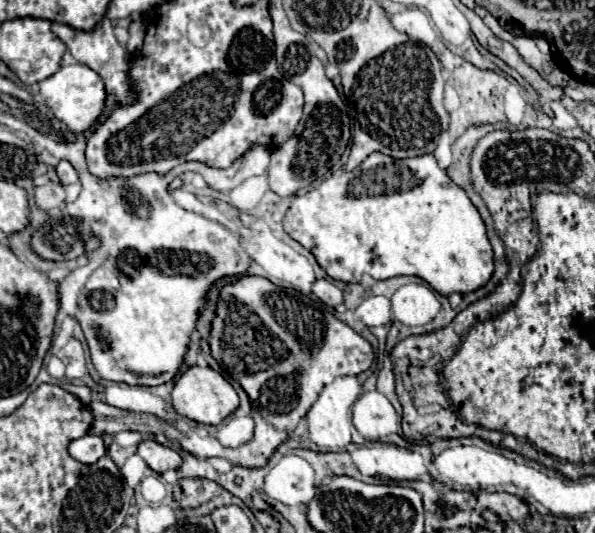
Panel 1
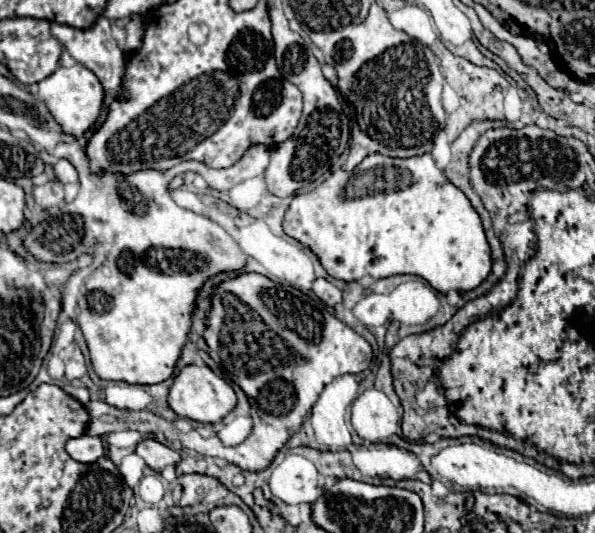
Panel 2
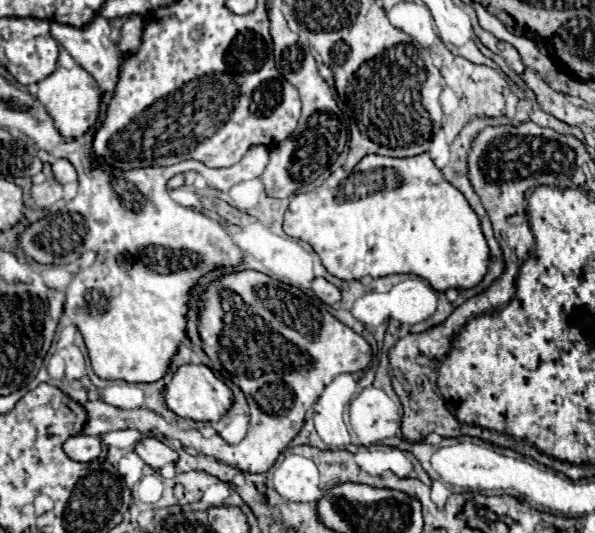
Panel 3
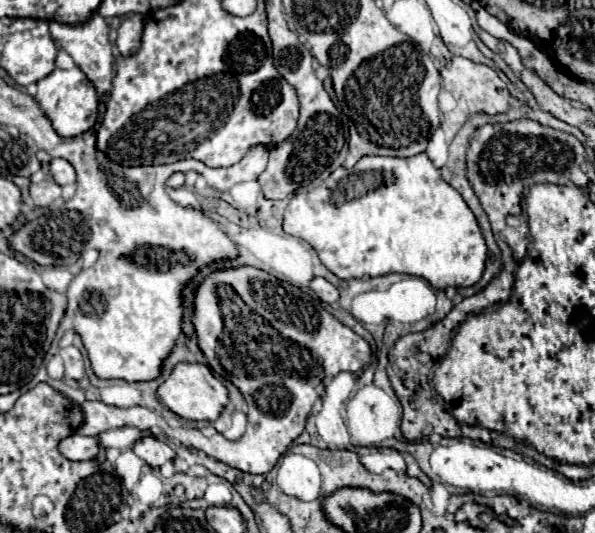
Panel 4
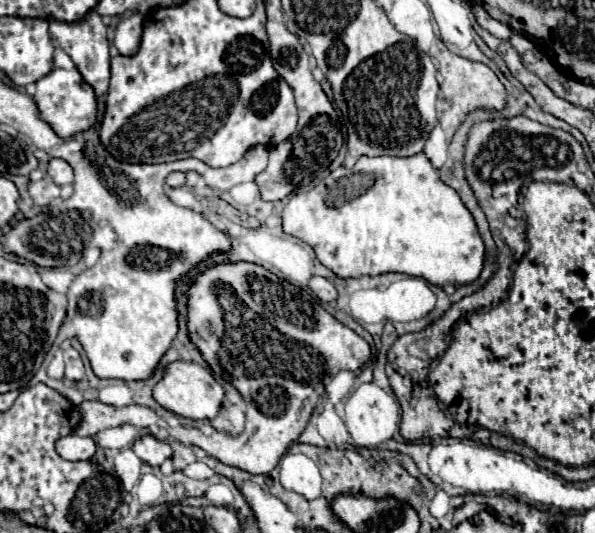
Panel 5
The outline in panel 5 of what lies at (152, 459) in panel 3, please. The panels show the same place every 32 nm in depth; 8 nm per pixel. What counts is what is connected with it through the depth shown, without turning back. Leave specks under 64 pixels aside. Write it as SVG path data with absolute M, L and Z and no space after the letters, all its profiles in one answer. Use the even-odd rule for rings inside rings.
M150 434L138 438L138 440L134 442L132 450L136 452L136 456L138 456L140 460L144 460L146 464L150 464L150 466L154 466L154 468L160 466L164 460L172 458L172 454L174 454L172 448L170 448L166 442L160 442L160 440L156 440L154 436L150 436Z

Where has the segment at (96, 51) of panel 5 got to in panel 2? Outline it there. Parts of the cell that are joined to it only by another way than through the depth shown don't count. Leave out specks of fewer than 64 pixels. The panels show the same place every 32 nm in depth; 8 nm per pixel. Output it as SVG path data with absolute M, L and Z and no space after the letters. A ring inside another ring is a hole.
M52 22L52 34L76 62L84 64L100 78L106 94L122 94L126 52L120 46L102 46L102 30L78 30Z

